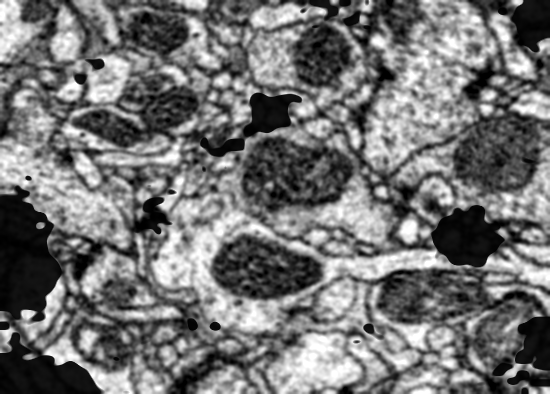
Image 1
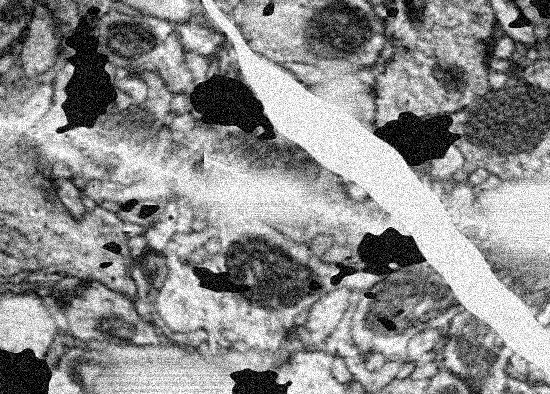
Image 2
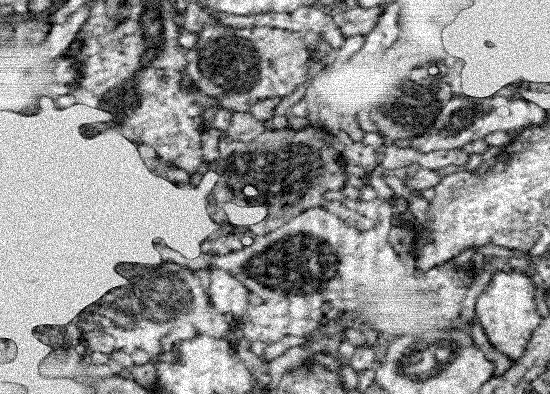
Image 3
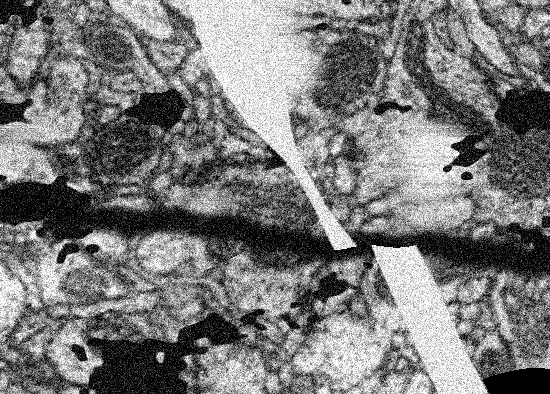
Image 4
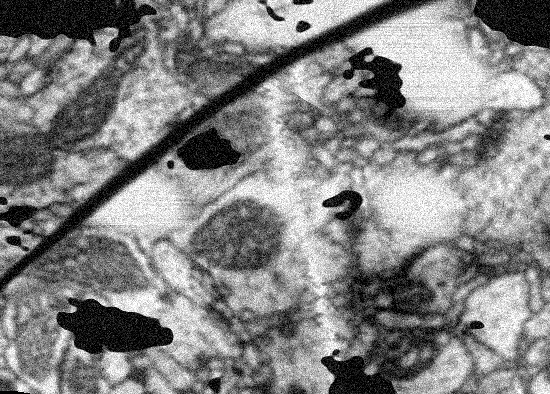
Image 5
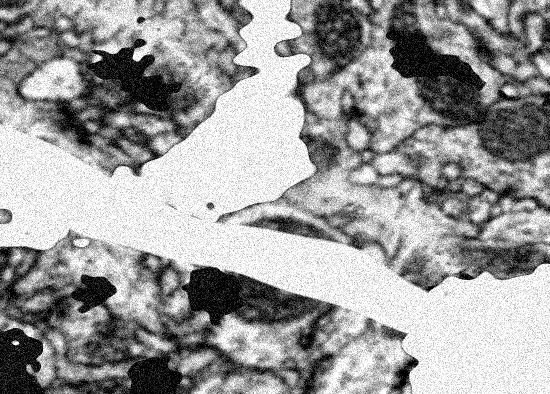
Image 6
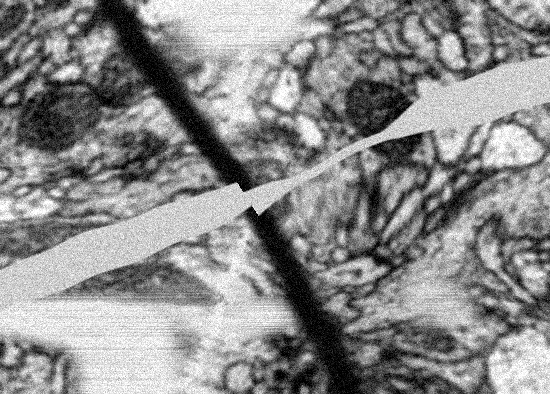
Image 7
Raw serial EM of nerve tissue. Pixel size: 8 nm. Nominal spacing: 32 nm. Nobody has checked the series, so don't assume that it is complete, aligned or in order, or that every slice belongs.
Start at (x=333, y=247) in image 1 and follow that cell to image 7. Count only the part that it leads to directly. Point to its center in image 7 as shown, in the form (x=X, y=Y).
(x=223, y=243)

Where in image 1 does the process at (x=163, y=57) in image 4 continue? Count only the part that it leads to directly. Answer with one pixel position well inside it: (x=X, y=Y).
(x=233, y=35)

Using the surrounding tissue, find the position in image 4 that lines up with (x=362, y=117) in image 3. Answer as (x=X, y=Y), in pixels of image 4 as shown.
(x=169, y=157)

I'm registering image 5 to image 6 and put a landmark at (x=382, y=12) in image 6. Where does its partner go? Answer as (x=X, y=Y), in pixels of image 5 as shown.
(x=156, y=34)

